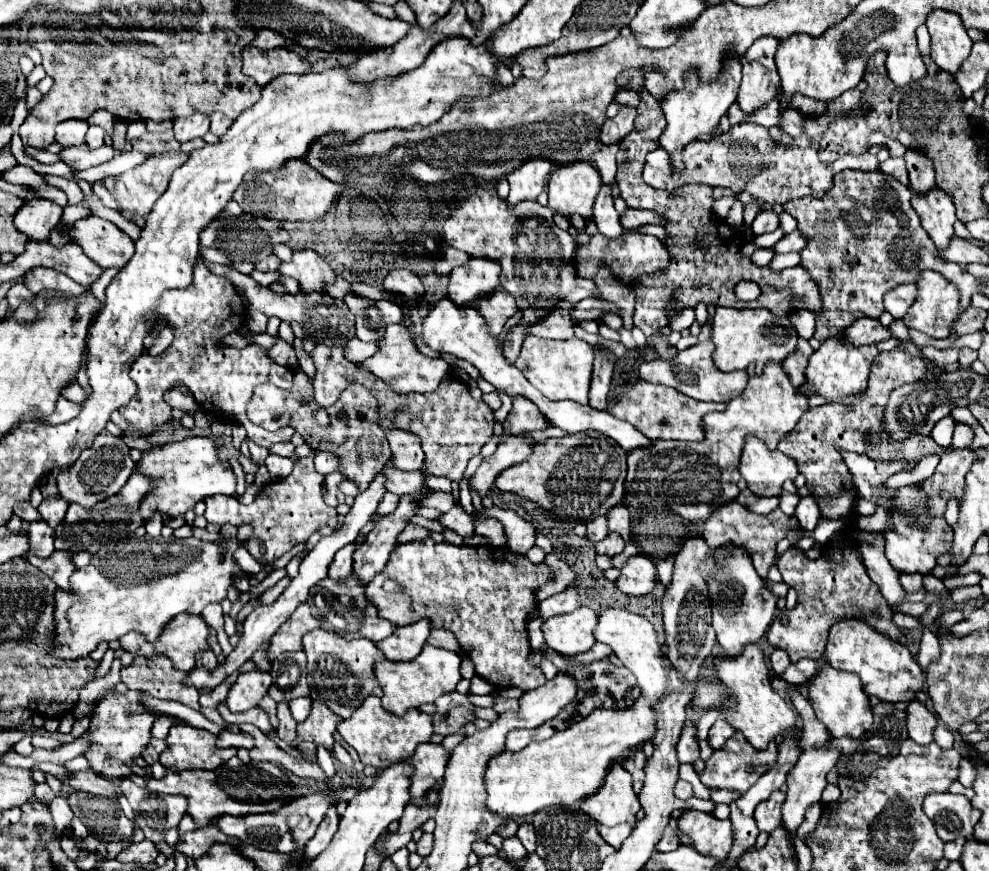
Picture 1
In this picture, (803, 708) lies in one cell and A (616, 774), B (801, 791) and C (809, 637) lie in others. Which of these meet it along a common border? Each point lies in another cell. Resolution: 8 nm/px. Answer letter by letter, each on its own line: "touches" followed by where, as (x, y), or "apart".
A: apart
B: touches (818, 746)
C: apart

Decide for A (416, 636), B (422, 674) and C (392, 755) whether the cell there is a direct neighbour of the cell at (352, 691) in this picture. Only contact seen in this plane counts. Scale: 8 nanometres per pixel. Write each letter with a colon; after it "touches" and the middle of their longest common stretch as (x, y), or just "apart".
A: touches (378, 649)
B: touches (376, 677)
C: touches (359, 706)

